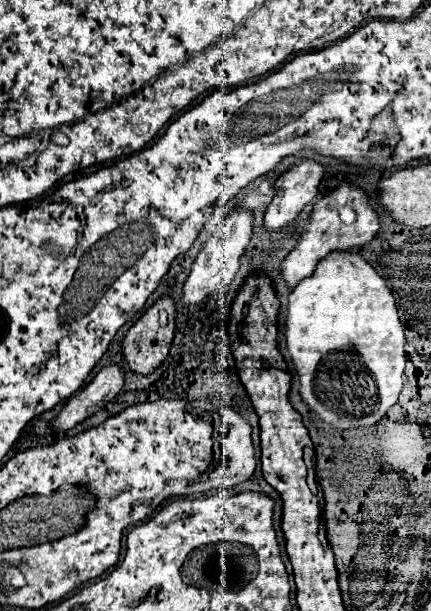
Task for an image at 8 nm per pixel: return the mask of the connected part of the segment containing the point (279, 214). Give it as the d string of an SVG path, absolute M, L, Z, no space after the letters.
M303 160L287 174L281 174L275 182L275 196L267 206L263 228L267 232L277 232L293 222L299 212L315 200L321 178L323 166L313 160Z

